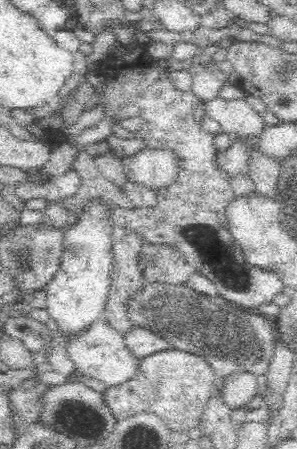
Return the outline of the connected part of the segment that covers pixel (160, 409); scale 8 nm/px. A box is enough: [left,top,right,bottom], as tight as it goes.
[104,348,215,433]

